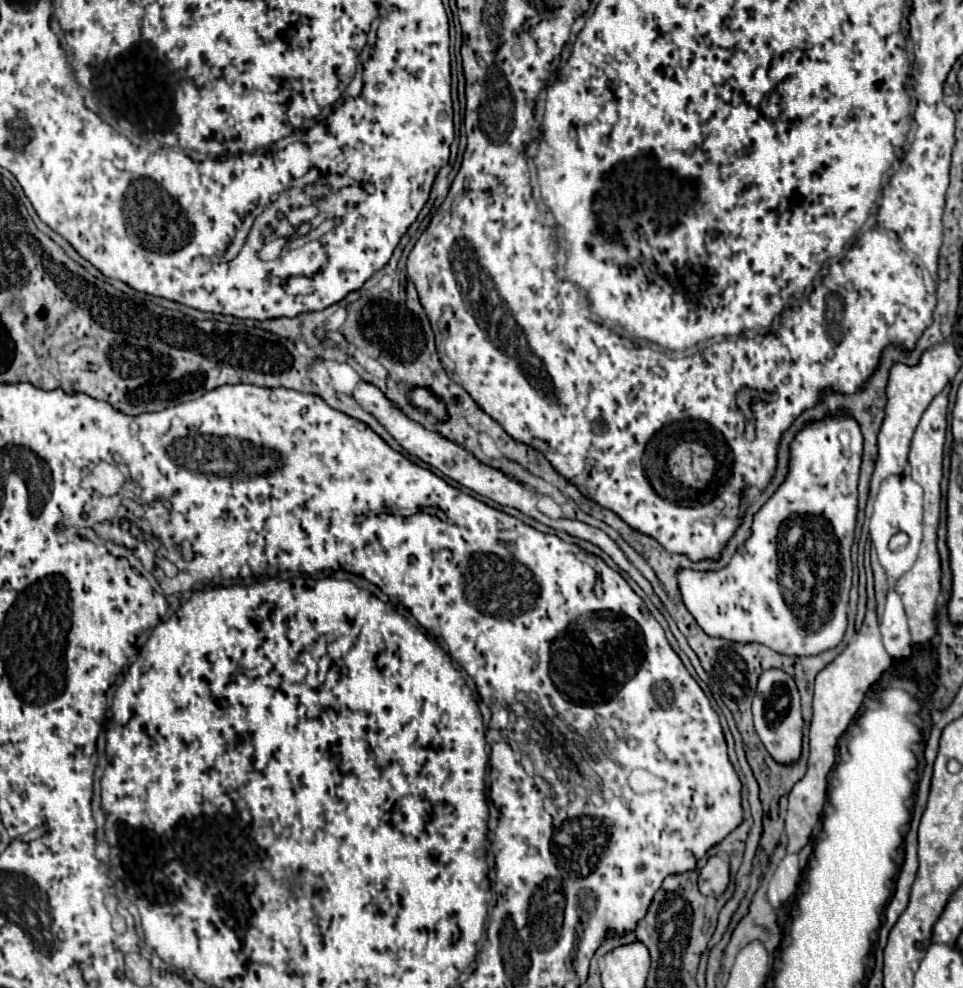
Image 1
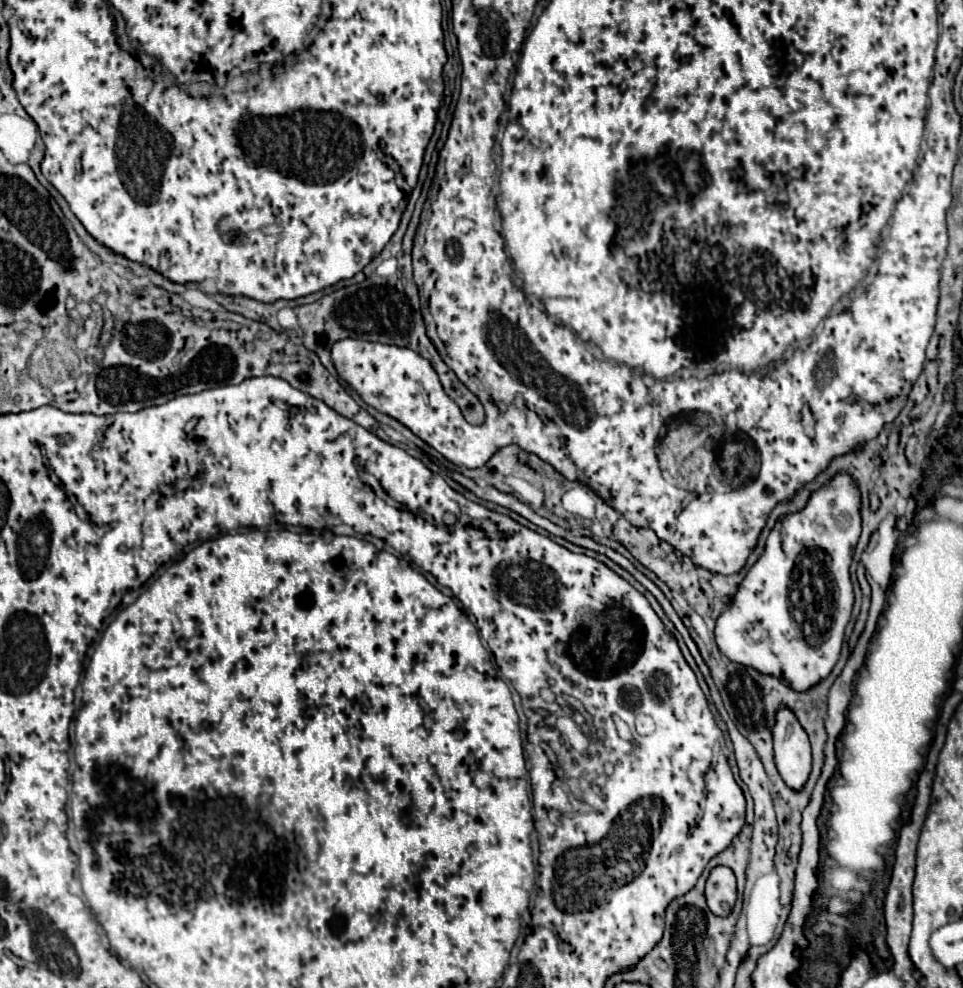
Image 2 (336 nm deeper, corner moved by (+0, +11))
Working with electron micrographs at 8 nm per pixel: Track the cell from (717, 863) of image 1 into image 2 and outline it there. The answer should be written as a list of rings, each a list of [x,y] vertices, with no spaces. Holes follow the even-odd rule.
[[[717,866],[711,870],[705,886],[705,898],[715,916],[729,916],[735,900],[737,900],[737,888],[735,888],[735,874],[731,868]]]

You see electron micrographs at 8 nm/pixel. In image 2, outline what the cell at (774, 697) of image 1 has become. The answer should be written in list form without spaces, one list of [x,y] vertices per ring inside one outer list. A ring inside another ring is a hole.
[[[781,708],[777,712],[773,744],[777,770],[783,782],[791,790],[801,790],[811,772],[811,746],[807,734],[789,708]]]

